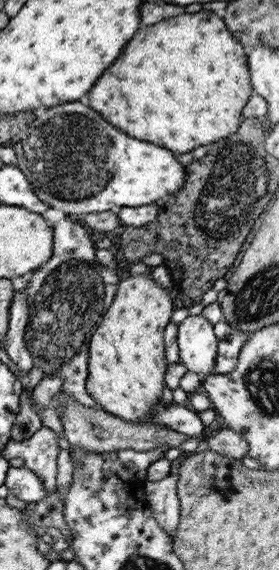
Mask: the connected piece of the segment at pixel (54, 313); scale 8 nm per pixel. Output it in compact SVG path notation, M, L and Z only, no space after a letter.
M68 216L52 225L54 250L52 256L34 271L26 283L28 324L26 348L44 376L62 380L62 392L88 408L103 410L86 391L88 348L103 316L114 300L119 277L96 260L95 238L89 230Z

